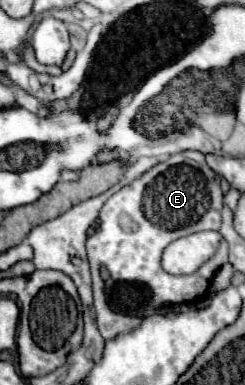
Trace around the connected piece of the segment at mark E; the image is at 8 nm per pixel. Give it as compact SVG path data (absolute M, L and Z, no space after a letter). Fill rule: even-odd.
M183 151L171 155L169 159L149 169L139 179L135 179L131 185L125 185L103 205L95 233L87 239L87 257L93 275L93 305L97 315L97 327L103 339L111 339L119 333L129 333L141 323L141 319L117 313L109 307L105 297L105 281L101 279L99 269L105 267L111 279L115 281L147 283L155 303L193 301L207 293L209 281L215 275L215 271L227 261L227 253L217 253L213 259L203 263L197 273L179 277L169 275L161 269L161 253L171 241L183 235L205 229L219 229L221 209L223 209L223 193L219 187L219 177L217 173L211 171L211 167L205 163L205 155L199 151ZM161 225L169 225L169 229ZM133 275L139 275L141 279L135 279Z

